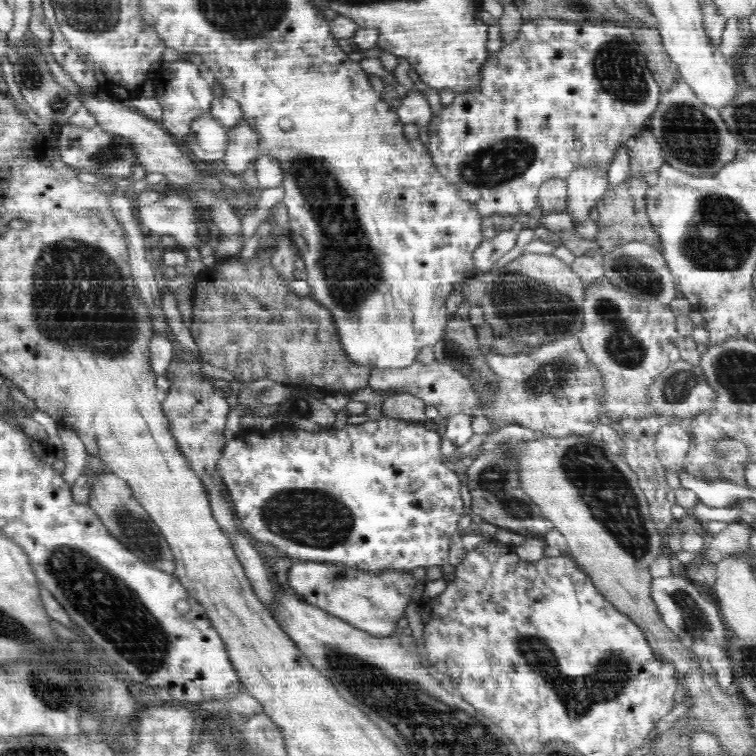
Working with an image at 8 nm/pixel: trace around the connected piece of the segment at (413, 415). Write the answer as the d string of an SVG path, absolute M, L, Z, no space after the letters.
M391 395L383 402L382 413L384 416L406 422L423 424L426 420L426 404L414 396Z

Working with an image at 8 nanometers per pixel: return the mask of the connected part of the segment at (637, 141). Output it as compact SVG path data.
M648 128L639 135L629 138L625 145L630 149L630 176L646 178L650 173L655 175L666 163L658 139Z

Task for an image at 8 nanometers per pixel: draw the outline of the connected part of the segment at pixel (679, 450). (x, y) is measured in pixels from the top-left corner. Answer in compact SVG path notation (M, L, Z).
M681 424L662 426L655 436L655 450L661 466L672 473L680 474L685 469L685 457L691 448L691 436Z

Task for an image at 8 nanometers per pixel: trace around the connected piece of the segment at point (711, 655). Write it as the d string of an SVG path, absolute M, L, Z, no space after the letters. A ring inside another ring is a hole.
M696 640L692 644L691 649L698 658L706 659L710 662L712 668L714 668L718 685L722 690L728 690L733 683L731 673L731 662L729 661L729 655L727 649L722 645L710 644L706 641Z

